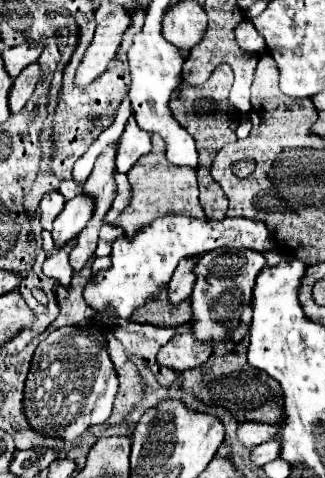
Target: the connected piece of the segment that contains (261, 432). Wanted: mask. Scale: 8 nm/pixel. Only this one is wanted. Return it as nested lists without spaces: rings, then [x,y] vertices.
[[[246,421],[246,423],[240,423],[238,427],[238,437],[240,441],[246,445],[246,447],[256,447],[264,441],[270,441],[274,439],[278,433],[278,425],[268,425],[268,423],[252,423],[252,421]]]

